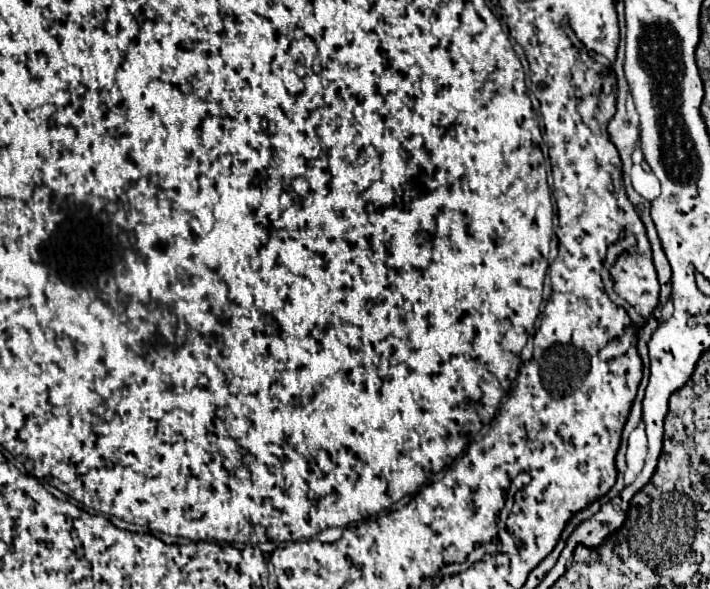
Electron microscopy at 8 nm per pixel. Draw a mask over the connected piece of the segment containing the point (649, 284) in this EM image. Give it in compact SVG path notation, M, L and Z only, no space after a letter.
M641 250L637 256L625 254L615 260L611 276L615 280L615 290L627 298L641 316L651 318L659 304L659 280L653 258L641 258Z

